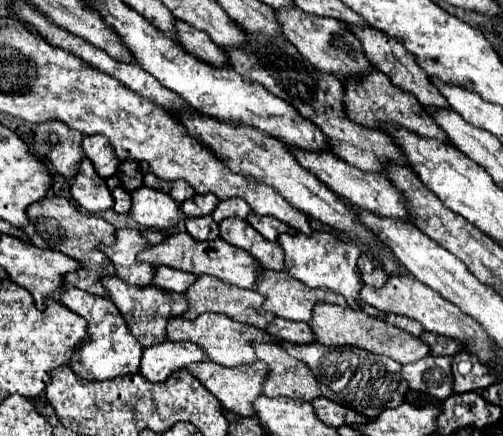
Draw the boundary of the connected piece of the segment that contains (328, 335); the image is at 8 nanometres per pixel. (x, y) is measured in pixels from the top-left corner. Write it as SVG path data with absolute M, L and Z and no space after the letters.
M321 303L319 307L315 307L315 315L309 325L315 331L317 341L323 345L353 345L353 347L371 351L375 355L387 355L387 357L399 361L401 365L413 363L413 361L419 361L419 359L431 355L431 347L427 343L423 343L419 337L413 337L411 333L407 333L399 327L393 327L381 319L369 317L361 309L353 311L353 309L343 309L339 305Z

